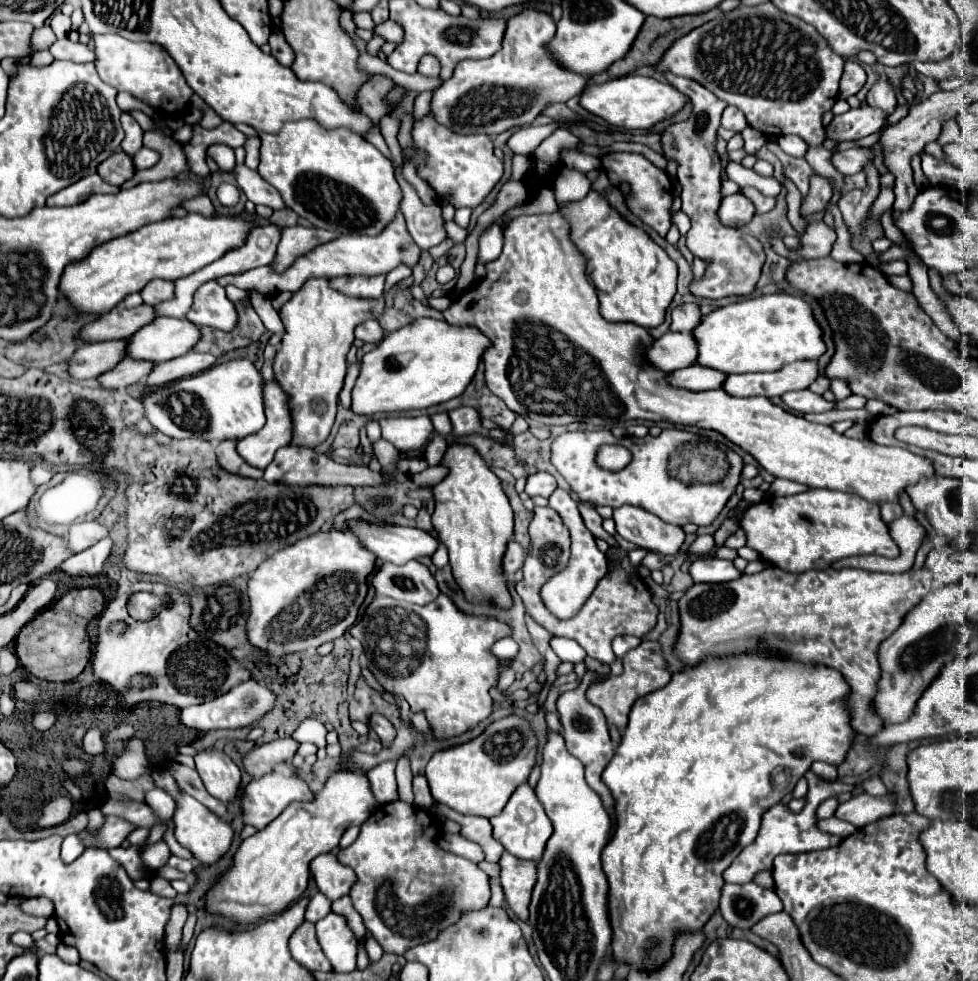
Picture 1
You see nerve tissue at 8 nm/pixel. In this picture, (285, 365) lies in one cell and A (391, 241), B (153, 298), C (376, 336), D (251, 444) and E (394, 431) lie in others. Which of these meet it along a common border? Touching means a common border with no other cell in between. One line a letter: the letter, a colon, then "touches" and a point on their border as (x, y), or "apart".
A: touches (310, 278)
B: apart
C: touches (362, 322)
D: touches (289, 407)
E: apart

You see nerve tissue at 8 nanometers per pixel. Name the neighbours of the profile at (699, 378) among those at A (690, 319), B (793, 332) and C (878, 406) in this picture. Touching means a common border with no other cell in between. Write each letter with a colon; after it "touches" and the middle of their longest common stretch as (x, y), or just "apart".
A: apart
B: touches (713, 368)
C: apart

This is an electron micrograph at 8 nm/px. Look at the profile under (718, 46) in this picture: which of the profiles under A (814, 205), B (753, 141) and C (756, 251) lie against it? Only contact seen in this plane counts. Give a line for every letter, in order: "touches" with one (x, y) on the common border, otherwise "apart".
A: touches (828, 179)
B: touches (758, 130)
C: touches (700, 83)

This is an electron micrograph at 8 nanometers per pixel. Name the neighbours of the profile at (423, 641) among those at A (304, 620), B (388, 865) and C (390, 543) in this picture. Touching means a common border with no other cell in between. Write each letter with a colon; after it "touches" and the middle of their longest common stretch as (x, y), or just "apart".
A: touches (351, 626)
B: apart
C: apart

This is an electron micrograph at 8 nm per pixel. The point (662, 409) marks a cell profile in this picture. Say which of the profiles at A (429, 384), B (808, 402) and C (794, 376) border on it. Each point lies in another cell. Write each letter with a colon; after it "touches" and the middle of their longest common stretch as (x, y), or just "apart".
A: touches (473, 326)
B: touches (793, 412)
C: touches (743, 396)

